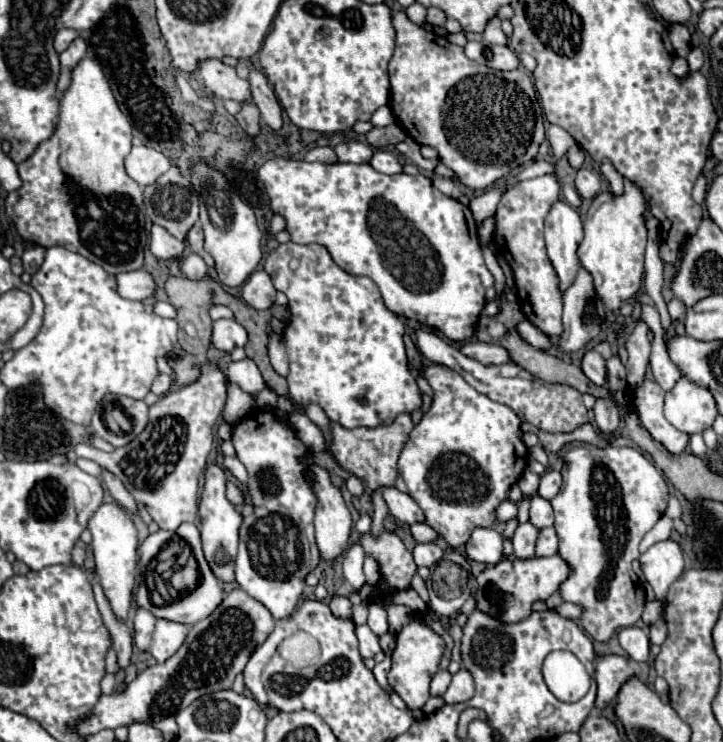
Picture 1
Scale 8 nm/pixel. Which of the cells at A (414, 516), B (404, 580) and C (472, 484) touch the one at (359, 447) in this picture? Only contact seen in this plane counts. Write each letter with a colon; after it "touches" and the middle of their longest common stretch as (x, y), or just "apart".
A: touches (384, 498)
B: touches (377, 535)
C: touches (399, 454)

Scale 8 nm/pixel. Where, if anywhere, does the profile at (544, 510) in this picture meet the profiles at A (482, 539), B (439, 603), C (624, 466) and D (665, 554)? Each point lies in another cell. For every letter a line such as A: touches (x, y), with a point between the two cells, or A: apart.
A: apart
B: apart
C: touches (553, 513)
D: apart

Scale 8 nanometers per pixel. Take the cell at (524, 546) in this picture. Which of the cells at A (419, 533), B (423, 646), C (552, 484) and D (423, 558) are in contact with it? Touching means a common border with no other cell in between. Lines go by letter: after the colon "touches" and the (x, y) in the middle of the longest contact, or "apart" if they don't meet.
A: apart
B: apart
C: apart
D: apart

